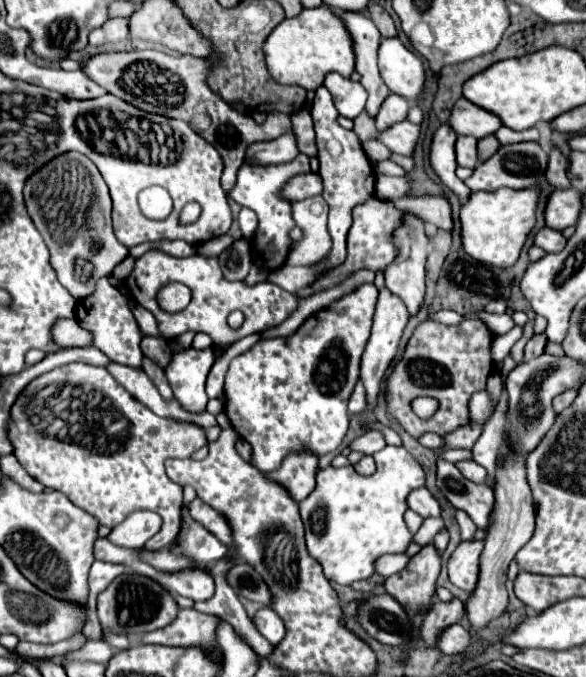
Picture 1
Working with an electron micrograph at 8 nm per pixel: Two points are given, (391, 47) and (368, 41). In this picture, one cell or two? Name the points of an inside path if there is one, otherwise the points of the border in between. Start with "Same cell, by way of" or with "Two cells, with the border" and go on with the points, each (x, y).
Two cells, with the border (383, 38), (381, 43), (379, 43), (377, 63), (379, 66), (379, 71), (382, 80), (386, 83), (387, 89), (390, 89), (391, 93)

